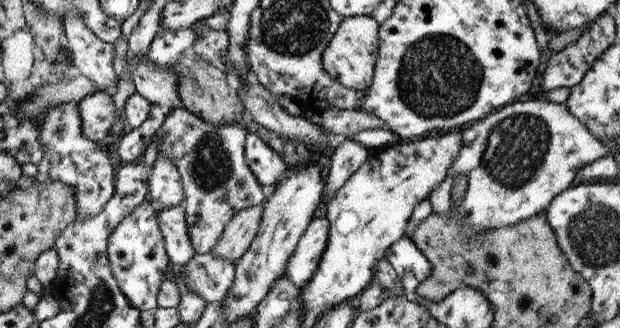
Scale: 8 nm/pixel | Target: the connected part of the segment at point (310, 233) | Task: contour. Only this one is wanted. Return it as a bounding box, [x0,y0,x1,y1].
[285,216,330,290]

